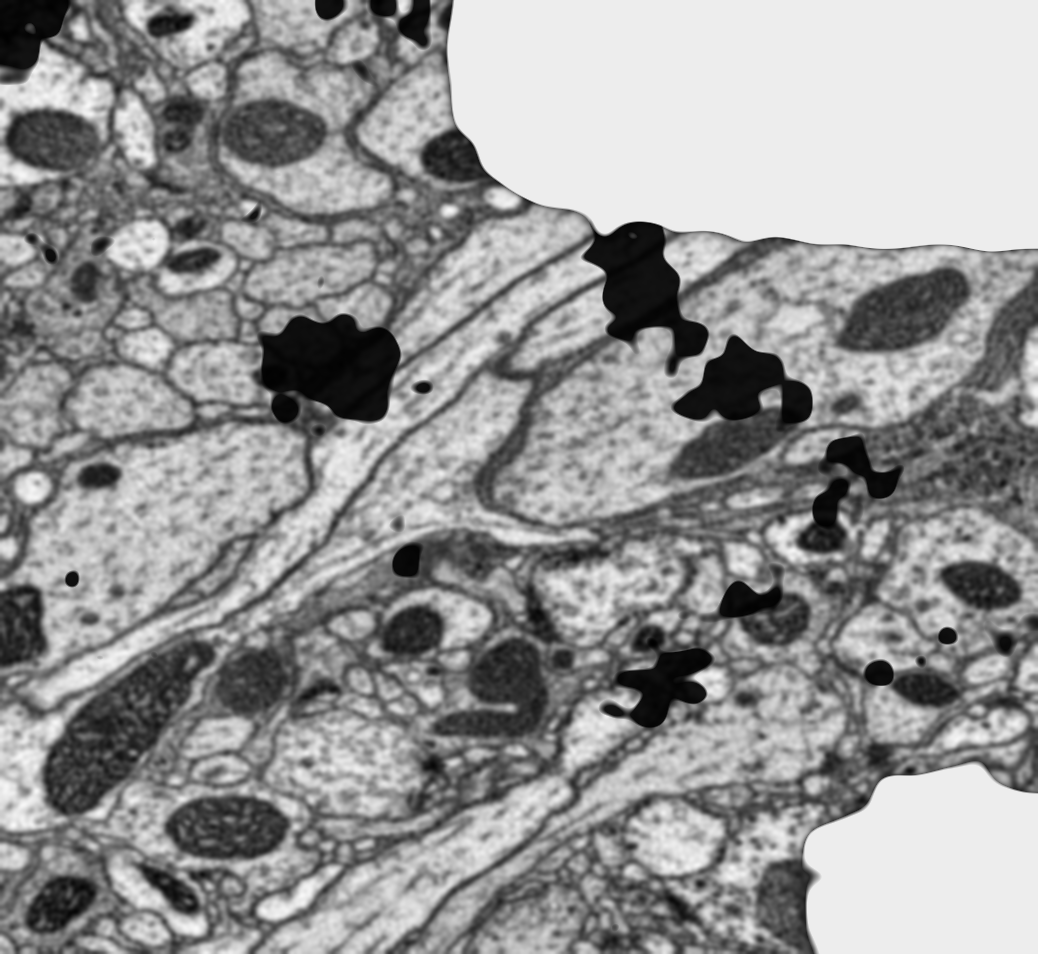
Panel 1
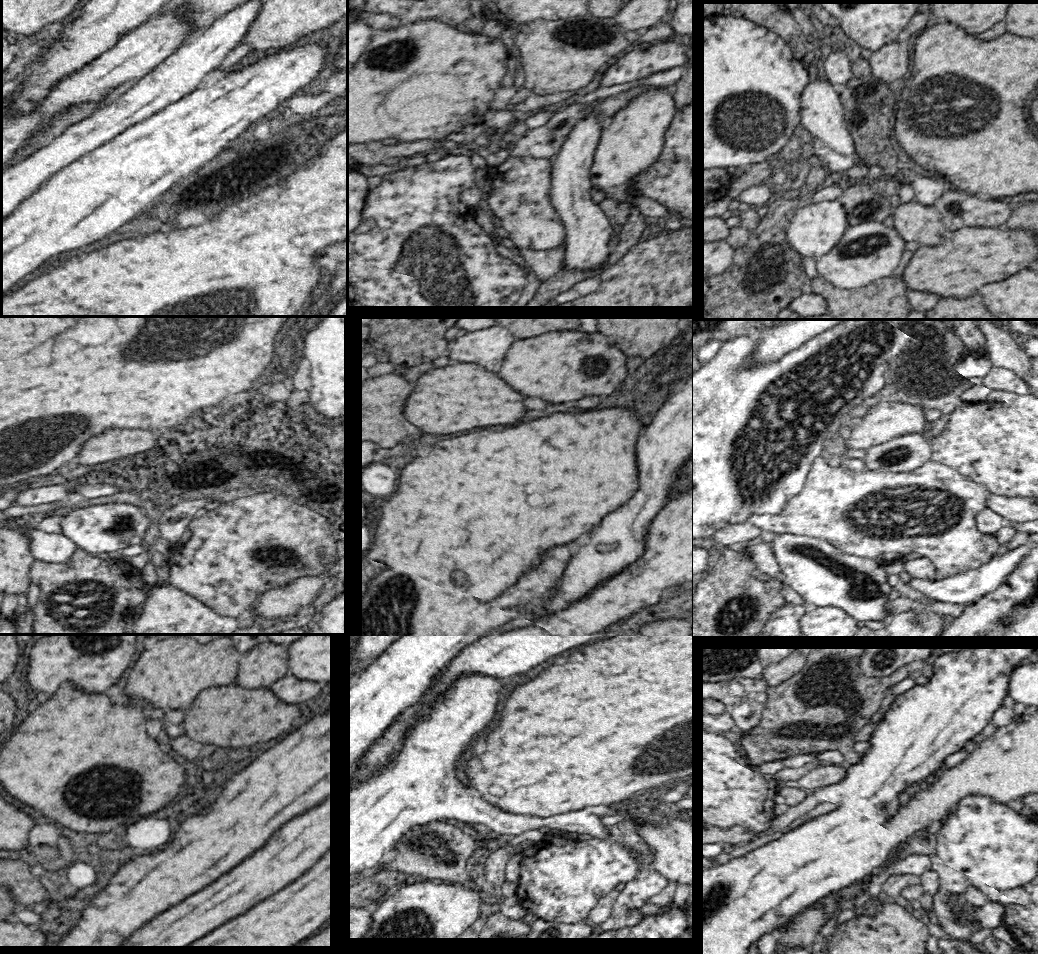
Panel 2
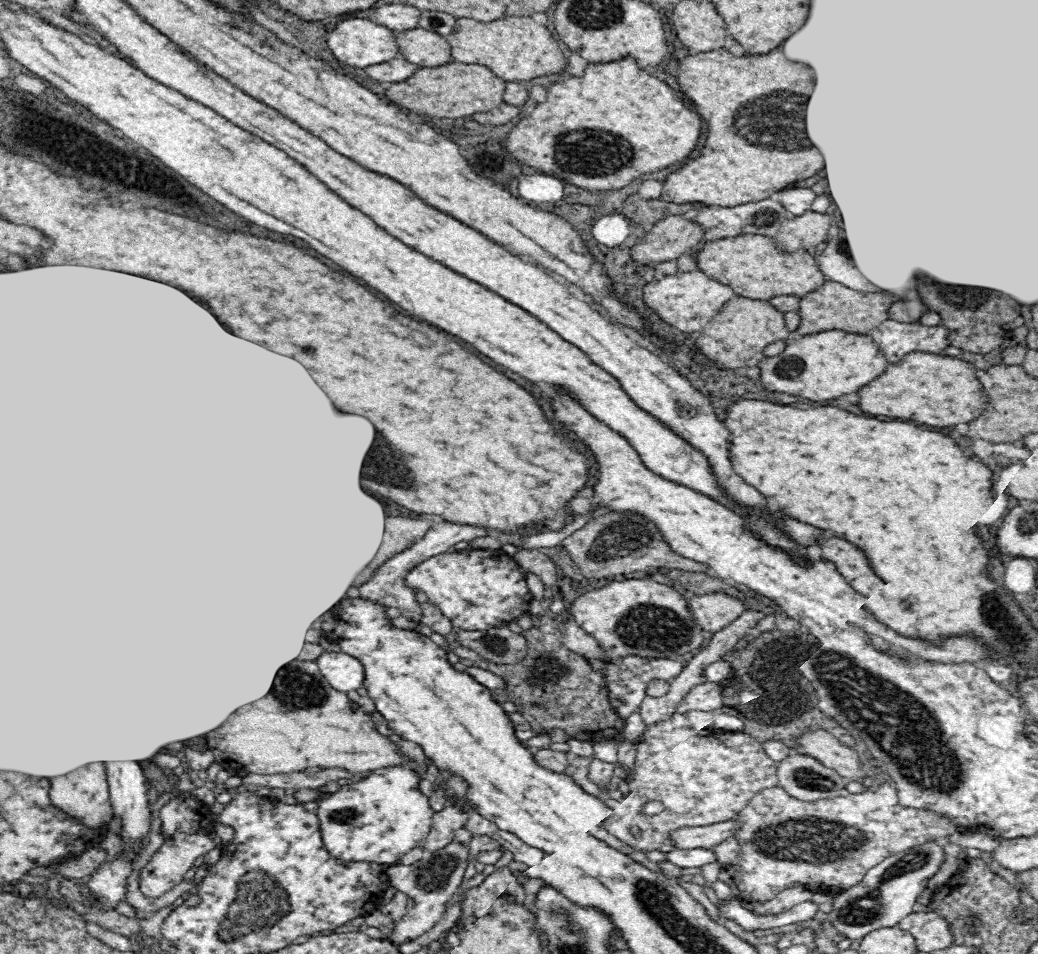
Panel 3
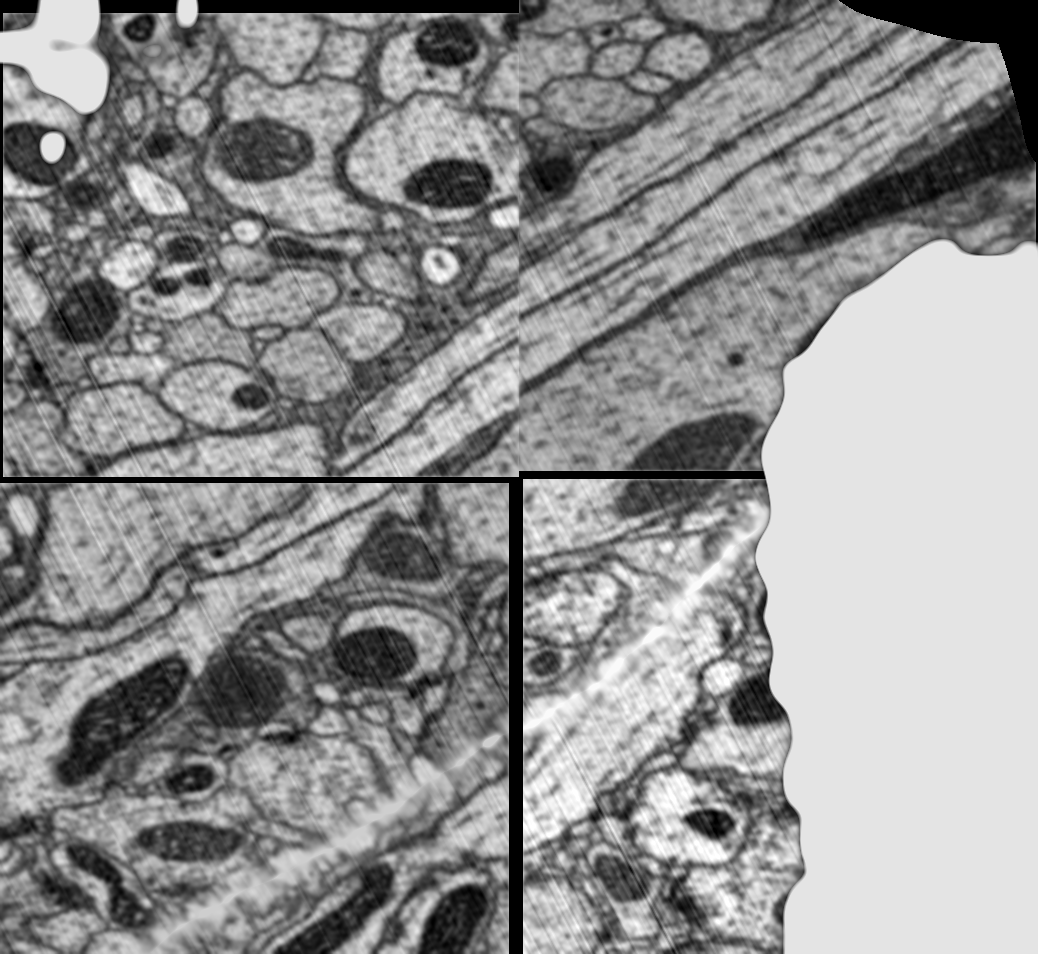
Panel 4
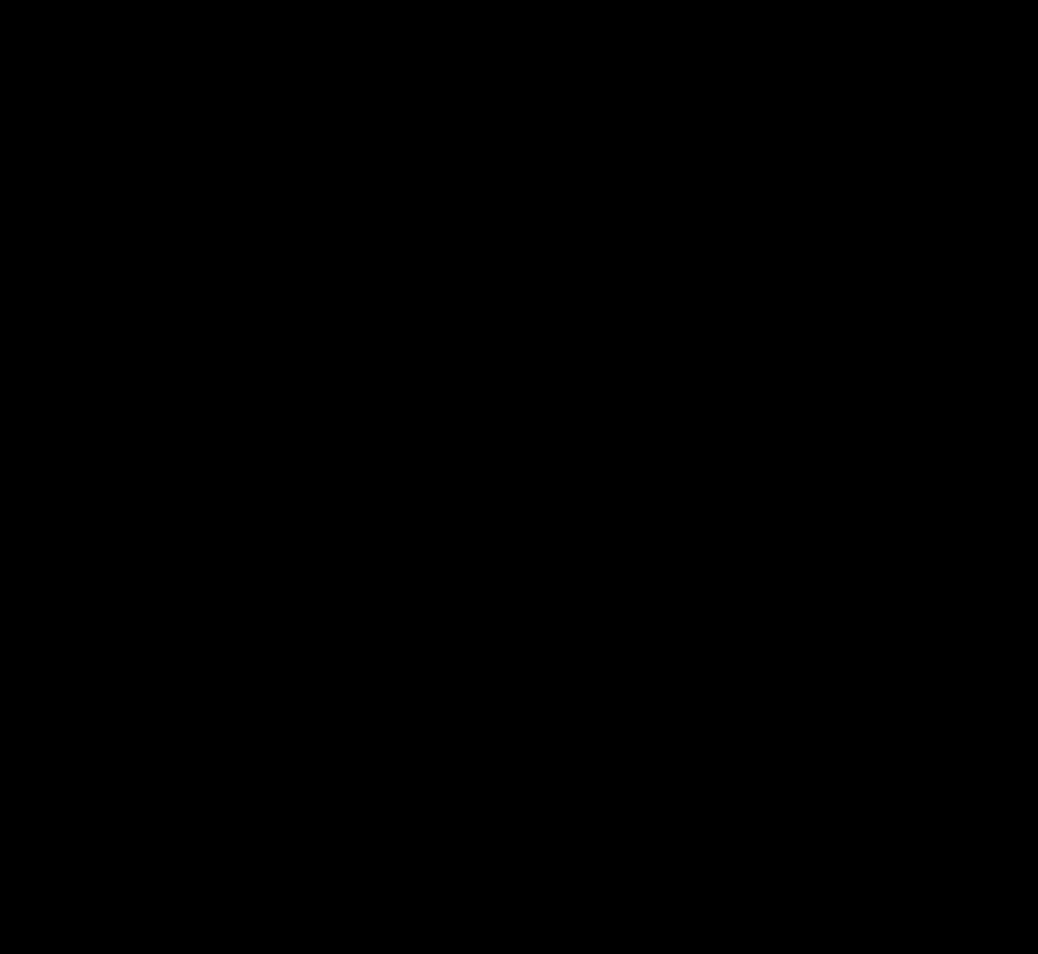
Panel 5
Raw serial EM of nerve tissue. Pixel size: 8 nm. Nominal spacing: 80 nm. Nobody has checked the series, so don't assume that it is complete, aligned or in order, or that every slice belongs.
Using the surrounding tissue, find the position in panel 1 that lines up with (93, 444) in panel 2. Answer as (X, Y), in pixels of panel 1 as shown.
(791, 444)

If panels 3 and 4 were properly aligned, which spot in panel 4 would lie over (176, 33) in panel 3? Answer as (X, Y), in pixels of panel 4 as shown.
(864, 43)

